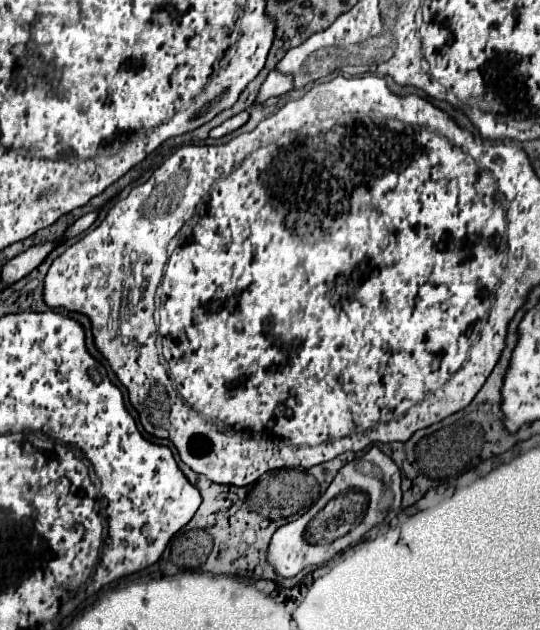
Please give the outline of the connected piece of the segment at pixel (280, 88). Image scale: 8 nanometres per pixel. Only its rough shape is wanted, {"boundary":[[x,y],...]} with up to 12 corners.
{"boundary":[[278,71],[266,77],[254,105],[292,89],[290,75]]}

